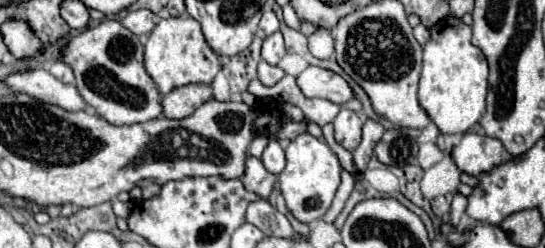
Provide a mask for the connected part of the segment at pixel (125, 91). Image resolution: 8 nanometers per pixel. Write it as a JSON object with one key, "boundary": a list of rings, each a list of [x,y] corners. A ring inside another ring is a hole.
{"boundary":[[[102,20],[78,36],[72,36],[64,50],[66,62],[76,76],[76,88],[84,102],[110,124],[138,124],[160,116],[160,92],[142,64],[144,46],[138,36],[124,28],[118,20]]]}

